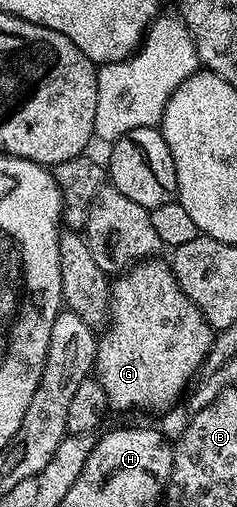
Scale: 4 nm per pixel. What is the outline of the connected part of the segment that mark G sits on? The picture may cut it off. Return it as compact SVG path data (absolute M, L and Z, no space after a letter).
M161 258L140 261L112 281L107 327L97 341L95 379L103 386L110 409L129 412L132 408L146 408L149 412L161 412L176 402L201 364L203 368L214 339L214 329L183 294L172 267Z

